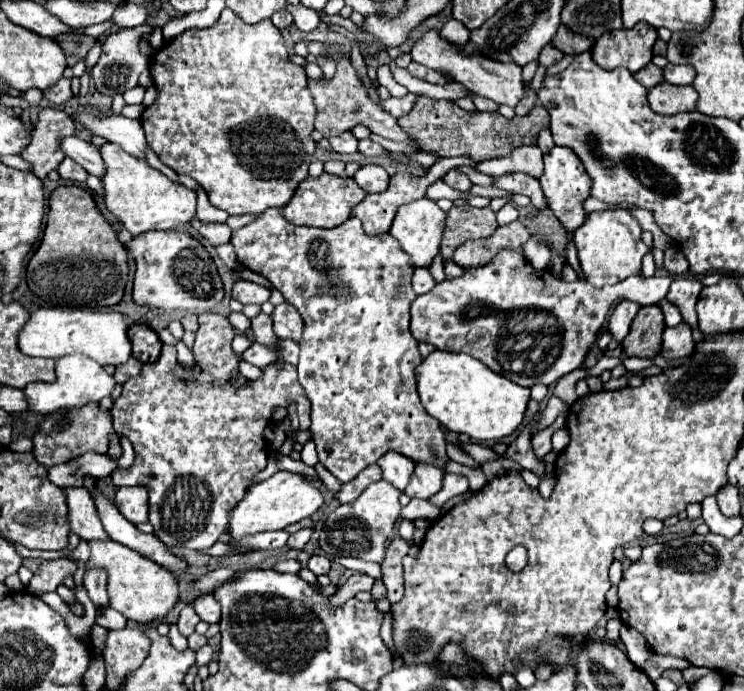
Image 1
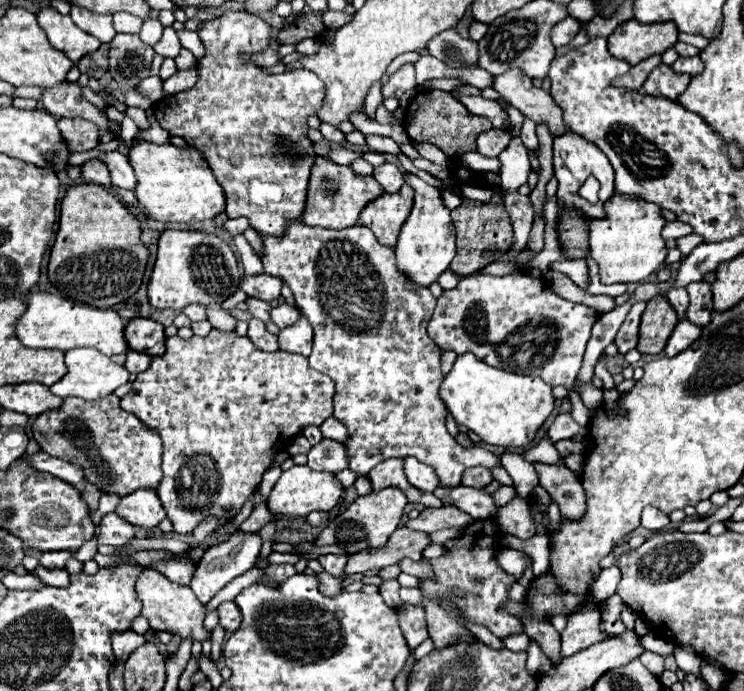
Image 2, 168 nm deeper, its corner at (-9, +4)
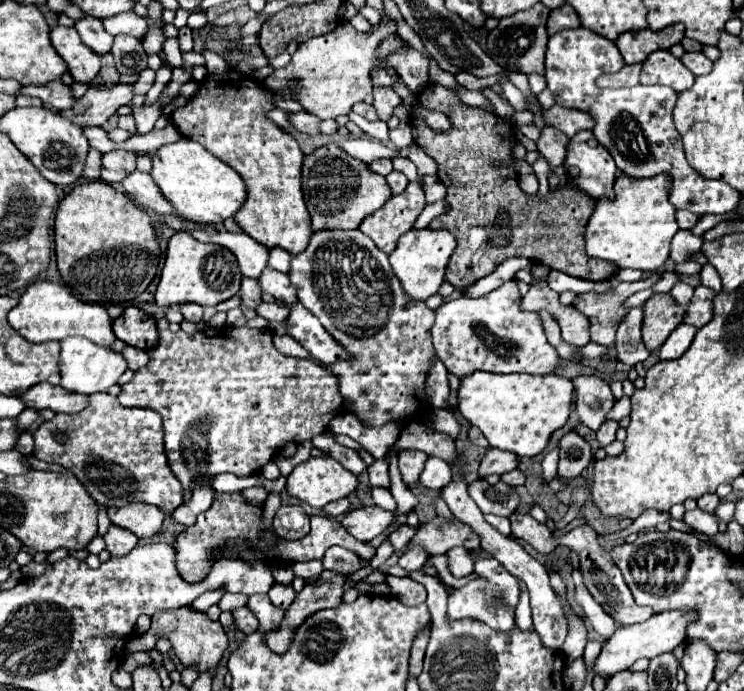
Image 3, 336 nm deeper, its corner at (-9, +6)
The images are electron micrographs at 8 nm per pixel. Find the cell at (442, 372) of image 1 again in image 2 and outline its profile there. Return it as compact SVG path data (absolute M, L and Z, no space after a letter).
M472 353L456 357L440 385L440 399L458 425L474 431L484 443L502 447L528 445L554 407L552 387L542 379L488 367Z

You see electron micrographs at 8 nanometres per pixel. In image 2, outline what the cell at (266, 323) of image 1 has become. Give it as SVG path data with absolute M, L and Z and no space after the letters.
M248 297L248 311L252 313L252 317L256 317L256 319L260 319L262 323L268 323L270 321L270 303L266 303L266 301L260 301L260 299L252 299L252 297Z

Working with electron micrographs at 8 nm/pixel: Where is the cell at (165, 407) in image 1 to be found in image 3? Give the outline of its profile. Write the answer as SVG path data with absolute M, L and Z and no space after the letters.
M220 327L220 329L202 329L196 331L194 335L186 335L184 331L158 331L158 343L148 351L148 365L144 369L138 369L134 373L134 377L122 385L122 391L118 395L118 401L126 407L148 407L148 409L156 409L162 419L164 419L164 445L166 445L166 455L170 461L172 471L176 473L176 477L180 479L180 483L184 485L184 493L190 493L190 483L204 483L208 485L210 475L214 473L234 473L238 477L246 477L246 475L254 475L260 467L264 467L274 453L278 453L286 443L294 441L294 443L302 443L302 441L310 441L314 435L322 433L328 429L330 419L334 419L340 409L342 409L342 395L338 391L338 379L328 373L326 369L314 365L308 359L296 359L296 357L288 357L284 353L280 353L274 343L272 343L272 331L268 329L252 329L252 327Z

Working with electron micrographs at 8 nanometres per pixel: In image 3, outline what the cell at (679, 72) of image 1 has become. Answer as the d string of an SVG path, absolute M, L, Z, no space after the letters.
M684 53L680 59L696 77L698 75L708 75L712 71L712 61L704 53Z

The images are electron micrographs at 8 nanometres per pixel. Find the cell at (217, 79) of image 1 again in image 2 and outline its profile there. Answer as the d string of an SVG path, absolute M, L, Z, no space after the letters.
M226 11L198 27L198 37L206 49L206 55L198 59L198 81L192 89L170 95L154 103L152 111L162 129L172 137L182 137L190 147L198 149L216 181L226 195L226 215L246 217L258 233L278 235L286 227L286 219L298 219L304 211L306 187L310 169L316 161L314 143L308 139L308 117L316 115L324 103L324 83L308 69L268 73L266 67L256 65L246 55L256 55L270 49L272 27L260 17L246 11Z

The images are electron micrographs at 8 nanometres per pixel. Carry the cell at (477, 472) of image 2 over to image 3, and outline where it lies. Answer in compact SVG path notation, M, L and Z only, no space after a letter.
M488 449L482 463L480 463L480 477L484 479L486 475L492 475L492 473L506 473L506 471L512 471L516 469L518 465L518 455L516 453L510 453L510 451L502 451L502 449Z

